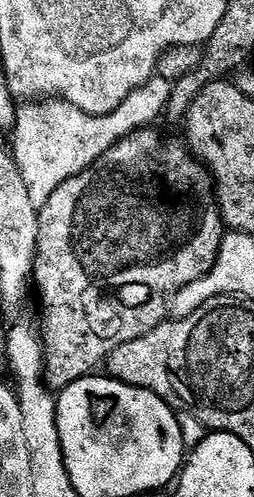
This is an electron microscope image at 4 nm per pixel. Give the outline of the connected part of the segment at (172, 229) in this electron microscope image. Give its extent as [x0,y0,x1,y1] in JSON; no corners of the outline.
[34,126,226,390]

